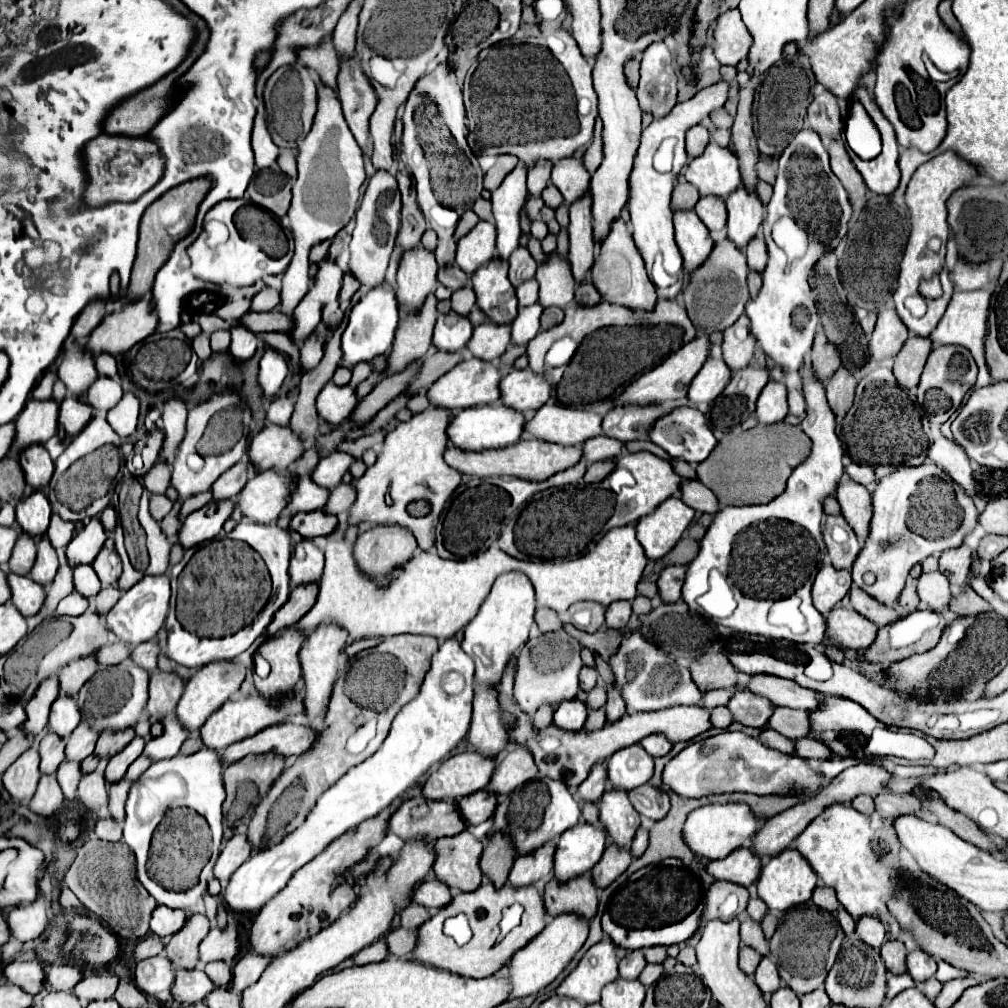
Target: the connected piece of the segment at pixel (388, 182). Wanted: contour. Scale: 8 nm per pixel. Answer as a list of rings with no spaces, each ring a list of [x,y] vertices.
[[[375,171],[371,175],[355,221],[357,225],[353,229],[353,237],[349,243],[349,249],[351,249],[349,271],[359,279],[361,285],[379,287],[379,283],[383,283],[385,279],[395,237],[401,227],[401,195],[397,189],[397,179],[389,171]]]

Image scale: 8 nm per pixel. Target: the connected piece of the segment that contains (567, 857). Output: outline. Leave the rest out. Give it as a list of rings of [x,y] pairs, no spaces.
[[[579,821],[567,829],[557,843],[553,877],[565,883],[593,869],[605,851],[605,837],[607,833],[601,825],[587,821]]]

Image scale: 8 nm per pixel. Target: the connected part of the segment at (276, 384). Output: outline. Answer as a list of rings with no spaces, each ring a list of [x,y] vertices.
[[[267,347],[261,357],[261,369],[259,369],[259,385],[263,389],[265,399],[273,399],[277,395],[287,371],[289,371],[287,359],[275,349]]]

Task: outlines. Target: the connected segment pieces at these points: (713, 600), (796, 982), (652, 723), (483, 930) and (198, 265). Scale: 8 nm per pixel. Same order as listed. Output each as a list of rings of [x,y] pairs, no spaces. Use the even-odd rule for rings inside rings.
[[[809,357],[799,375],[807,401],[801,429],[813,443],[809,457],[791,473],[785,493],[771,503],[723,507],[713,517],[711,527],[701,539],[699,555],[687,565],[683,601],[692,613],[739,633],[825,645],[827,627],[823,615],[811,603],[811,585],[827,555],[821,537],[821,501],[835,493],[843,475],[843,447],[835,435],[835,415],[827,403],[825,385],[815,375]],[[781,599],[793,601],[791,609],[787,609],[787,623],[773,625],[769,623],[769,611]]]
[[[807,905],[793,907],[781,917],[773,939],[769,941],[771,945],[769,957],[771,961],[775,961],[783,983],[789,989],[793,989],[799,997],[823,985],[825,975],[827,975],[825,961],[827,961],[829,947],[833,939],[837,937],[837,933],[839,933],[839,923],[835,921],[835,917],[829,911],[821,911],[817,907],[807,907]]]
[[[675,705],[675,707],[663,709],[663,711],[623,715],[619,721],[605,723],[605,727],[601,727],[597,731],[585,731],[585,729],[563,731],[553,723],[545,729],[535,729],[533,721],[523,711],[519,711],[519,713],[515,713],[515,725],[509,731],[509,735],[511,735],[511,741],[525,745],[533,753],[535,763],[539,767],[539,773],[543,777],[563,781],[567,787],[579,787],[587,779],[591,767],[597,761],[609,759],[611,753],[615,753],[623,747],[629,747],[631,743],[639,743],[645,735],[651,735],[651,733],[663,733],[663,735],[667,735],[667,739],[671,739],[671,743],[691,741],[693,737],[705,733],[711,727],[709,717],[711,717],[711,711],[705,707]]]
[[[491,881],[483,883],[477,891],[473,893],[459,893],[453,897],[453,901],[439,909],[429,921],[425,921],[421,927],[419,927],[419,943],[413,951],[415,959],[425,963],[425,965],[433,965],[433,967],[439,967],[439,969],[447,969],[451,973],[457,973],[457,975],[463,975],[463,977],[475,977],[475,979],[481,979],[481,977],[489,977],[489,975],[495,975],[497,971],[503,969],[503,965],[511,959],[515,951],[508,953],[507,946],[495,946],[499,945],[497,939],[499,939],[499,921],[503,917],[503,909],[505,907],[511,907],[513,903],[521,903],[525,907],[525,915],[523,915],[523,923],[526,923],[526,927],[530,925],[537,925],[537,931],[535,935],[543,931],[545,927],[545,905],[543,905],[543,897],[539,895],[537,887],[535,885],[527,885],[527,887],[513,887],[511,883],[505,883],[501,889],[495,889],[495,885]],[[459,913],[465,913],[469,917],[469,925],[471,925],[471,931],[473,931],[473,939],[459,947],[455,941],[449,941],[449,937],[443,933],[443,923],[447,917],[453,917],[453,915],[459,915]]]
[[[227,199],[223,203],[217,203],[209,213],[207,213],[207,221],[221,221],[227,225],[229,229],[229,239],[223,245],[217,247],[209,247],[207,245],[207,235],[201,235],[189,249],[187,249],[187,265],[189,269],[205,281],[211,283],[229,283],[233,287],[245,287],[245,285],[253,285],[257,279],[265,277],[265,275],[283,275],[289,261],[291,261],[291,249],[283,255],[283,257],[271,257],[267,255],[267,251],[263,251],[263,243],[261,241],[261,229],[265,229],[265,221],[271,221],[273,217],[251,205],[245,199]]]

